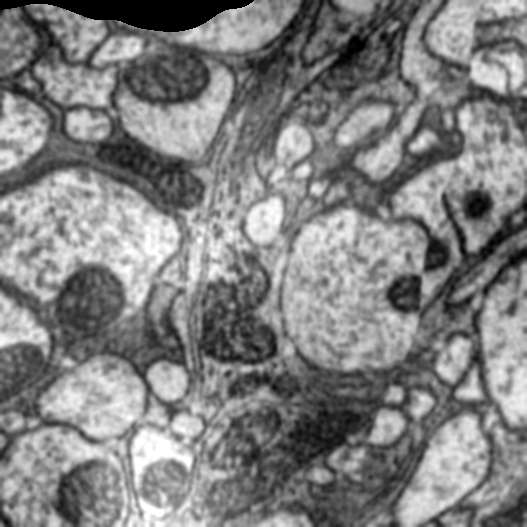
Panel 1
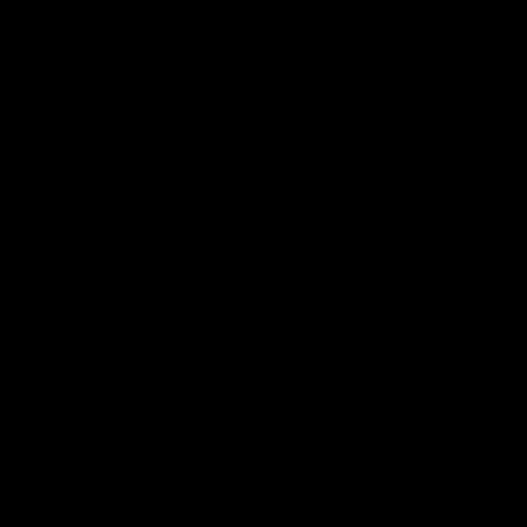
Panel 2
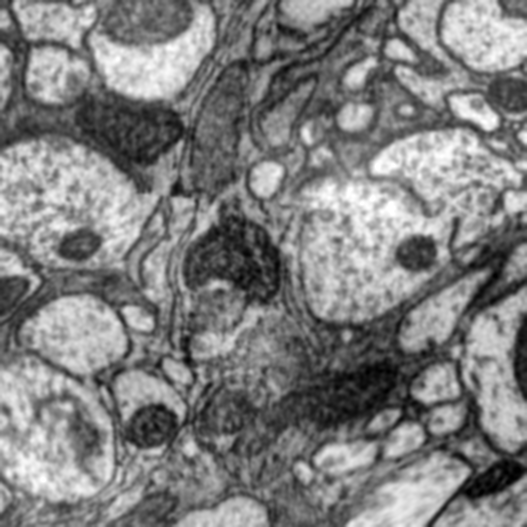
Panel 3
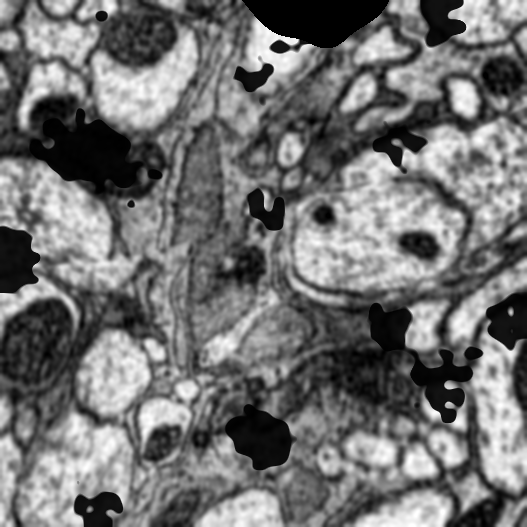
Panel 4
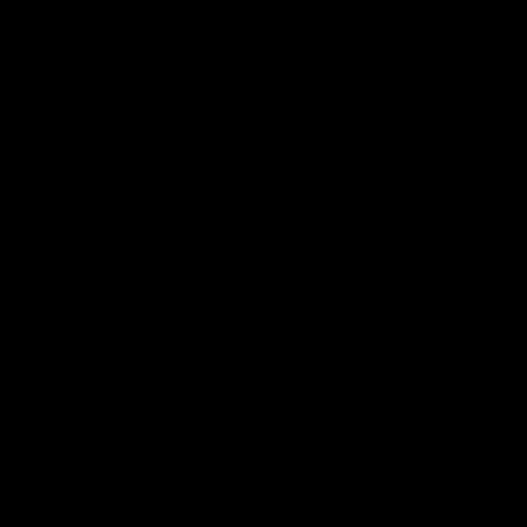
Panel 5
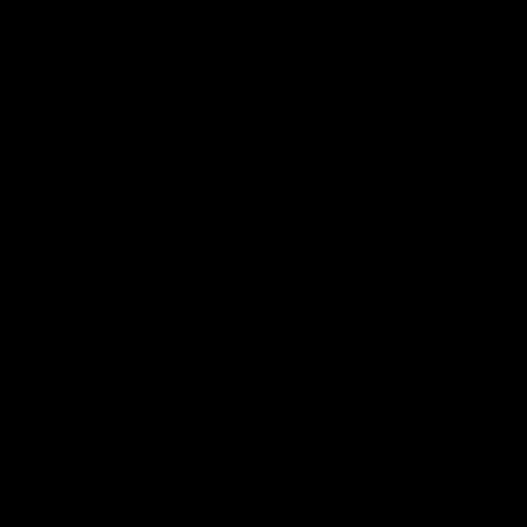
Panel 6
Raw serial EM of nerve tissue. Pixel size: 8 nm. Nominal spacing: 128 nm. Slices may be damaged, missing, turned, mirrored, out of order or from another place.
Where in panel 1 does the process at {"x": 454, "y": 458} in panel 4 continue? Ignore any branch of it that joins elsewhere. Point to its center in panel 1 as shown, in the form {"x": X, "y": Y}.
{"x": 471, "y": 389}

